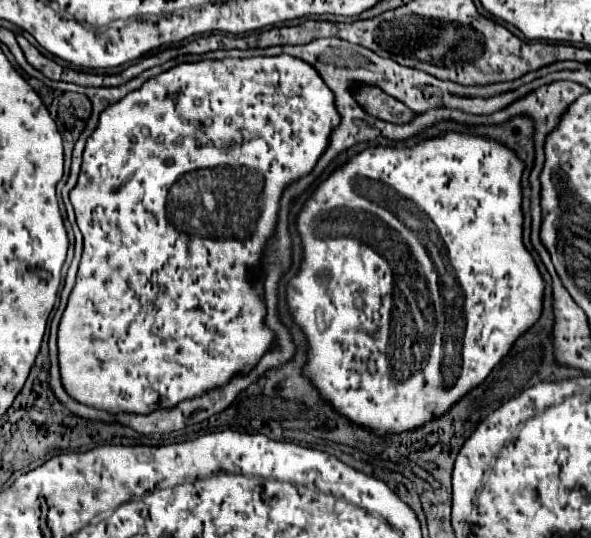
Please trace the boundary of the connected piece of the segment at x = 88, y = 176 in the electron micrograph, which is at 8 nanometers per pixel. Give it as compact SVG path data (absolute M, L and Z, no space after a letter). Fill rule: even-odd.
M292 55L180 63L170 71L148 79L138 91L128 93L116 105L104 109L96 131L86 143L78 185L70 191L76 221L84 235L84 253L76 285L68 297L58 329L58 359L64 389L68 389L76 401L112 413L118 413L120 409L130 413L150 413L160 405L176 405L188 397L196 397L196 393L204 393L204 389L212 389L212 385L224 385L228 377L246 373L256 365L256 359L270 349L274 333L264 327L266 309L262 287L252 285L250 275L260 259L260 251L274 233L282 189L304 173L310 173L320 153L324 153L324 145L328 145L328 129L332 129L336 121L340 119L336 117L336 109L332 109L332 91L324 85L312 65ZM246 171L262 177L262 183L244 183L248 181Z

